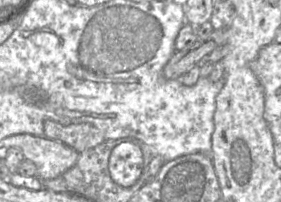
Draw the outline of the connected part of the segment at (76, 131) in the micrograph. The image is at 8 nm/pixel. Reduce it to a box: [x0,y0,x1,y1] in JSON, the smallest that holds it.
[44,120,105,153]

